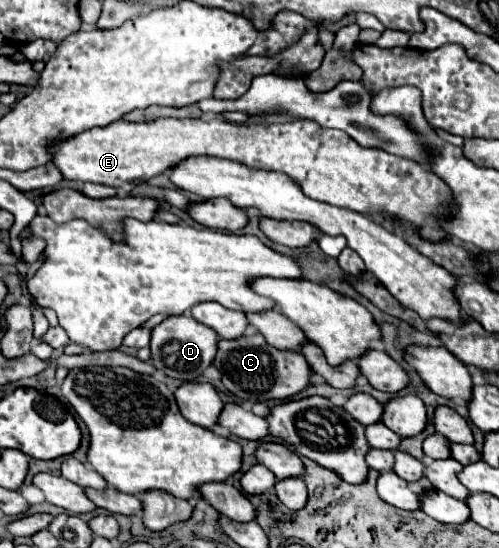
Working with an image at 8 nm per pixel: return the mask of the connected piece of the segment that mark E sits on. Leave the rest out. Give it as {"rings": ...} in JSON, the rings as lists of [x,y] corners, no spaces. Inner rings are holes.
{"rings":[[[221,117],[215,119],[155,119],[147,123],[129,123],[119,119],[109,127],[97,127],[73,135],[69,139],[59,139],[49,145],[51,163],[61,171],[65,179],[71,181],[91,181],[115,187],[123,193],[129,193],[133,185],[141,181],[149,181],[151,177],[167,171],[179,161],[191,155],[213,155],[221,159],[231,159],[245,163],[247,167],[257,167],[265,171],[285,171],[291,179],[303,189],[303,193],[311,199],[325,201],[329,205],[345,207],[363,215],[369,215],[373,221],[383,223],[383,213],[413,223],[419,227],[421,235],[431,241],[439,241],[445,237],[445,231],[437,223],[437,215],[443,215],[445,205],[449,203],[451,191],[449,187],[423,165],[403,159],[397,155],[389,155],[383,149],[365,149],[357,145],[345,131],[339,129],[321,129],[311,121],[291,121],[291,123],[251,123],[251,125],[233,125]]]}

